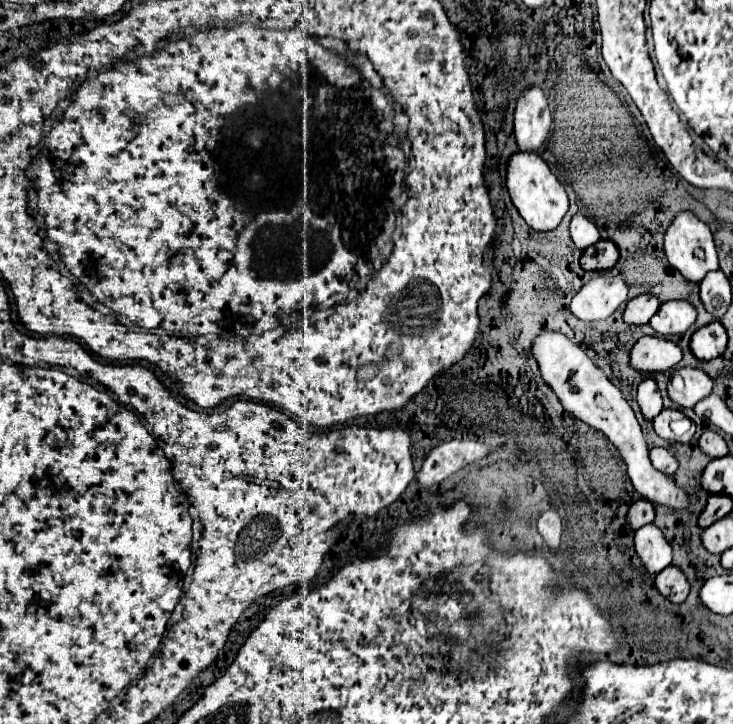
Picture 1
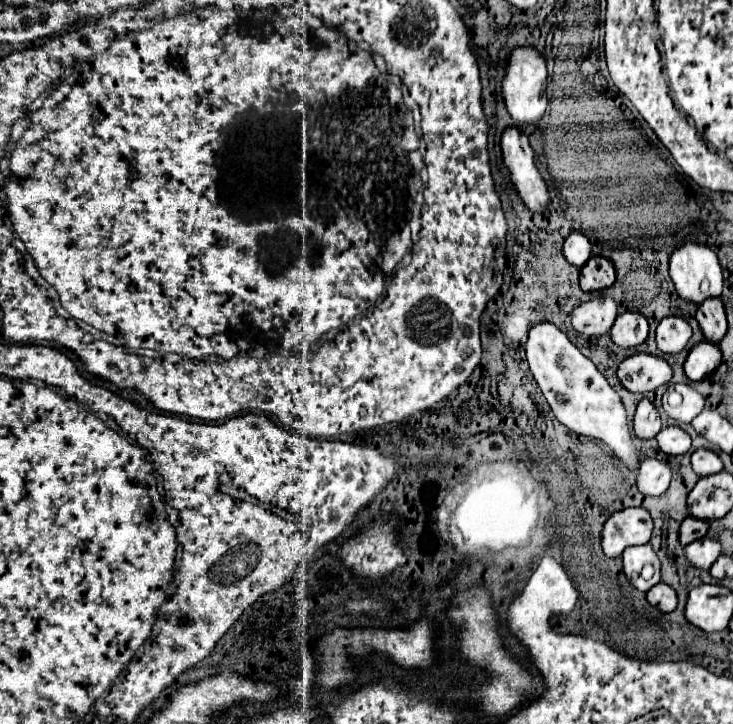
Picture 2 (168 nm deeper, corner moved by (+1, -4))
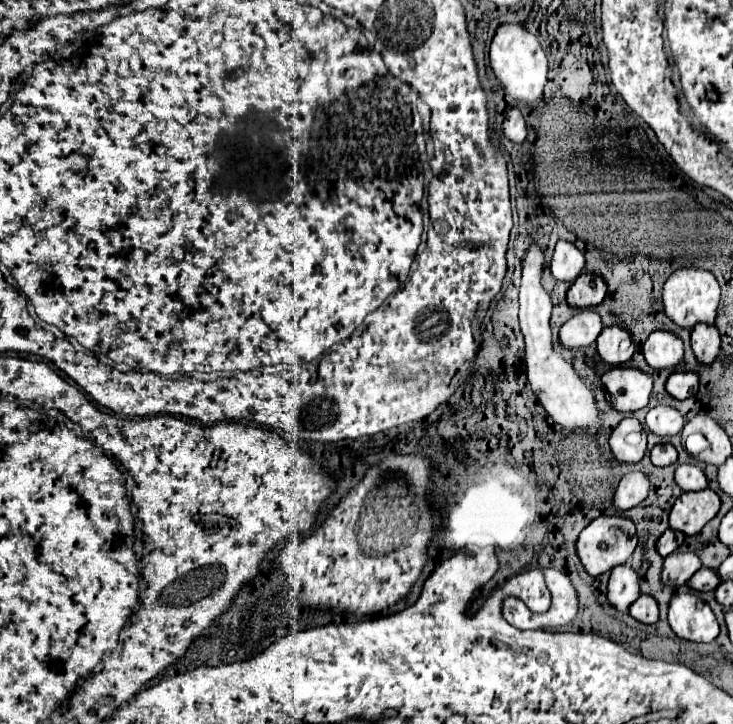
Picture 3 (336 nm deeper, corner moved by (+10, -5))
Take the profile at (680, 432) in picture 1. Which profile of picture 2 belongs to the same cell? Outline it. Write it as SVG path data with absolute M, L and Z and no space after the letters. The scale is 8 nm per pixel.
M679 426L661 428L655 440L659 442L659 448L669 456L679 456L691 448L691 436Z

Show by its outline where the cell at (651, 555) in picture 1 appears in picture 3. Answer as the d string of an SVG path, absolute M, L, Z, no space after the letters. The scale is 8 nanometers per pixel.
M618 565L610 573L608 581L608 601L620 613L626 613L634 599L640 597L638 575L630 565Z

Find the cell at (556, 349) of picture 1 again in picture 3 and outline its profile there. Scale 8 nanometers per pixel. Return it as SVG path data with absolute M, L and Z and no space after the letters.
M530 243L522 261L522 285L520 285L520 329L526 339L526 371L532 391L538 401L544 405L554 423L562 425L568 431L574 429L598 429L600 409L596 407L594 393L588 389L582 379L576 375L572 361L566 361L560 353L552 349L550 343L550 295L540 285L542 271L546 269L546 255L538 243Z

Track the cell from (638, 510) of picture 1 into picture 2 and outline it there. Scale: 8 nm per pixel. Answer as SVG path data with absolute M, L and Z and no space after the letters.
M625 508L615 512L603 528L603 552L609 558L621 556L625 548L647 544L653 520L645 508Z

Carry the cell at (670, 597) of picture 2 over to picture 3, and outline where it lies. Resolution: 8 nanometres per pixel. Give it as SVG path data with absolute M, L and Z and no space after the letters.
M640 595L632 605L630 605L630 611L628 611L636 621L640 623L646 623L646 625L652 625L658 621L658 603L648 597L648 595Z

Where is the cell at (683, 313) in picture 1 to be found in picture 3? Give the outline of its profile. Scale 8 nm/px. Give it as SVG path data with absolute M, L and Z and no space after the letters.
M654 331L646 339L642 353L646 357L646 363L654 369L672 369L684 357L682 341L668 331Z

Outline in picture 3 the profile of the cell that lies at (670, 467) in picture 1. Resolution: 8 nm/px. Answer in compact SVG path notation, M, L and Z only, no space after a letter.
M640 471L634 473L626 473L614 493L614 507L620 511L626 511L630 507L636 507L638 503L642 503L646 499L648 493L648 481L646 477L642 477Z

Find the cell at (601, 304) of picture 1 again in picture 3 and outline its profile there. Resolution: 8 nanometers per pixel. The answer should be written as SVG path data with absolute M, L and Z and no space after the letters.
M580 309L572 319L568 319L558 333L558 341L566 349L588 347L596 341L602 331L600 315L594 309Z

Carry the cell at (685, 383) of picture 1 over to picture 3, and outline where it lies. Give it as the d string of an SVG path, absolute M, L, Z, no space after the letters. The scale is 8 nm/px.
M656 405L654 409L648 411L646 415L646 427L650 433L660 435L660 437L668 437L668 435L676 435L682 431L684 427L684 417L668 405Z

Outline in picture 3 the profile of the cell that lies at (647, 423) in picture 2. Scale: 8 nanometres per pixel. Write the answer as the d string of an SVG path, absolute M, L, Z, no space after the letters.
M626 417L612 431L610 451L620 463L638 463L646 453L646 433L636 417Z

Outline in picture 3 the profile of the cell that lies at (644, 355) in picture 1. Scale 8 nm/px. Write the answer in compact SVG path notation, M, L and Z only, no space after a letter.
M614 367L606 371L602 375L602 385L610 397L610 405L620 413L644 409L652 393L650 375L630 367Z

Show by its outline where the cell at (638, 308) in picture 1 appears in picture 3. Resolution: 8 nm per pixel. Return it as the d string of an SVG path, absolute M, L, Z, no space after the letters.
M606 327L596 339L596 351L598 351L600 359L604 363L608 363L610 367L624 365L632 357L634 349L636 349L634 341L626 329Z

